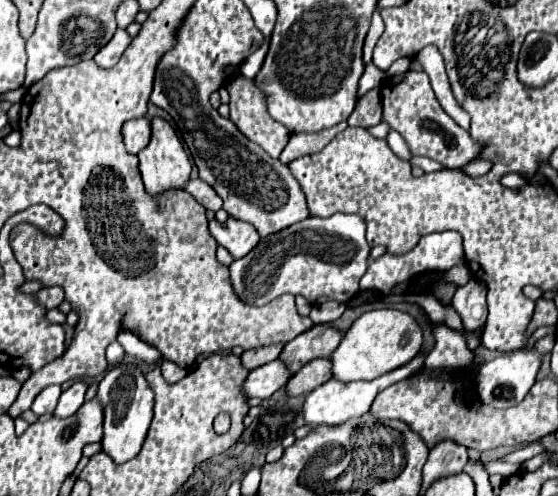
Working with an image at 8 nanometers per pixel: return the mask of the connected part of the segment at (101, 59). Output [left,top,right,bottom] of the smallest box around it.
[93,28,131,68]

